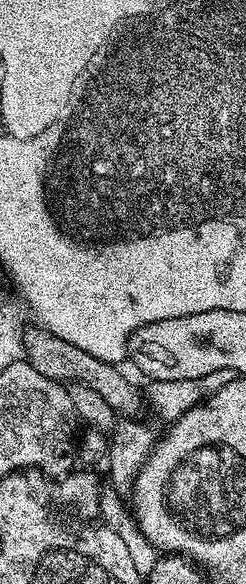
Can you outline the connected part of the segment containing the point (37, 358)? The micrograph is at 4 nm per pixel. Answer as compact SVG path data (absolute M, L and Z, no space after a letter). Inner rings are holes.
M41 325L33 326L22 331L22 349L25 358L36 370L44 373L44 377L57 379L63 385L83 383L89 389L100 393L104 397L104 401L119 416L136 414L141 409L142 403L144 407L143 392L141 395L137 385L130 383L128 376L121 375L115 364L100 361L96 357L84 353L84 349L76 349L76 345L68 345L63 339L56 337Z

